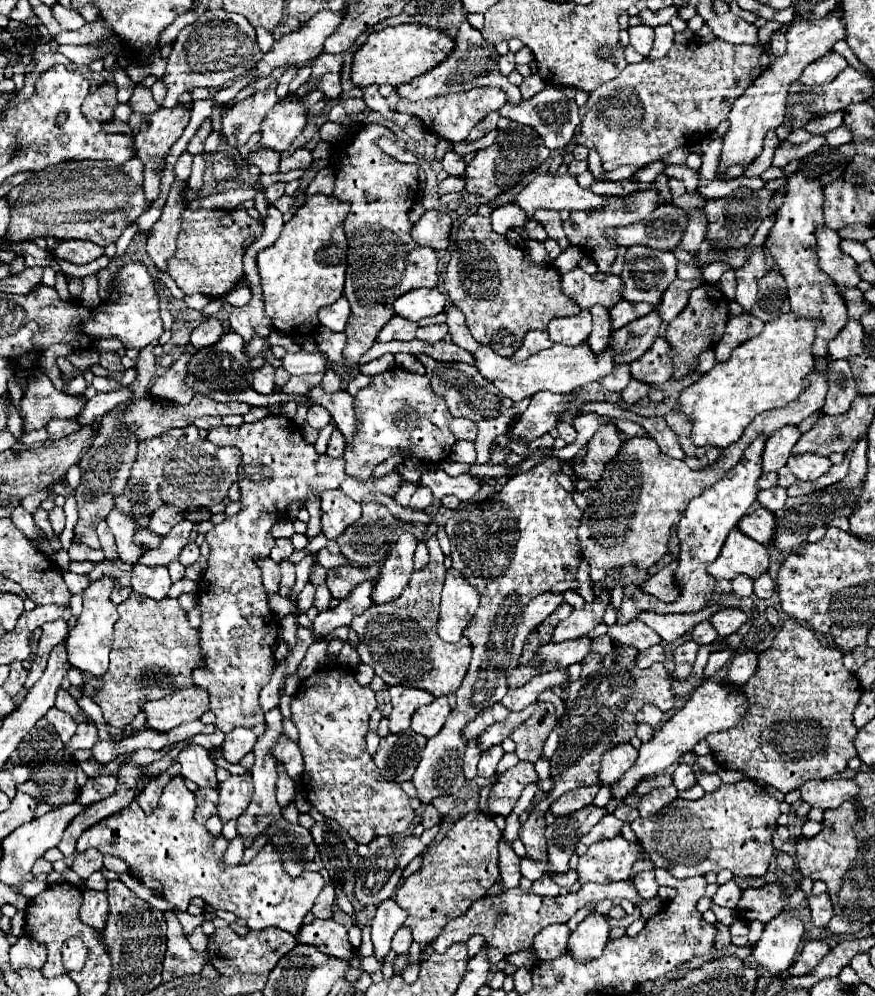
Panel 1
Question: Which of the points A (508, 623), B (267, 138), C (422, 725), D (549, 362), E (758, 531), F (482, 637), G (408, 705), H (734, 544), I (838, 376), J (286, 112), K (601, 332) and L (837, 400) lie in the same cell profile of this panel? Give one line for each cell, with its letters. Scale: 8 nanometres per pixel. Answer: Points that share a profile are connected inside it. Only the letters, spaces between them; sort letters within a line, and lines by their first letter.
A F
B J
C
D
E
G
H
I L
K

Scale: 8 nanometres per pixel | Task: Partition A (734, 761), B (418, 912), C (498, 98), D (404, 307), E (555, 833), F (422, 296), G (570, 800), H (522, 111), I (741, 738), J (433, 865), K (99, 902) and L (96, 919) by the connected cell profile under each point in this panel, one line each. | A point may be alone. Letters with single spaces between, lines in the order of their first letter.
A I
B J
C
D F
E
G
H
K L

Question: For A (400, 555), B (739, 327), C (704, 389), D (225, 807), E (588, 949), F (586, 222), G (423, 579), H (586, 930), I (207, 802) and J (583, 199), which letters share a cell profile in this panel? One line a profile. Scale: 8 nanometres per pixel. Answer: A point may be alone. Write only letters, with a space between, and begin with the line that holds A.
A
B
C
D
E H
F
G
I
J

